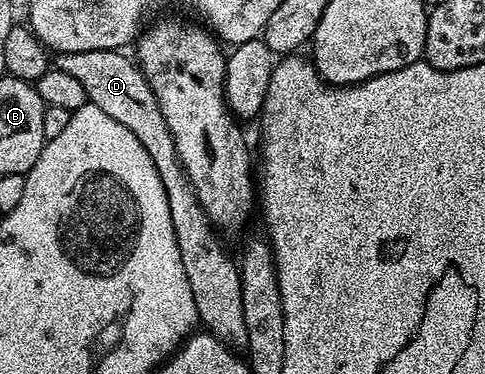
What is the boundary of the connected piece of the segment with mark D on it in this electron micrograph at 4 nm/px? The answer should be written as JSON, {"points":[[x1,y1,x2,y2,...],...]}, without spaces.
{"points":[[122,50,68,52,57,55,56,68,60,72,68,72,68,76,72,76,84,87,86,101,89,105,100,108,100,112,112,116,112,120,120,120,120,124,127,129,130,136,140,140,140,144,144,144,144,152,148,152,148,156,152,156,152,164,156,164,160,184,164,184,164,192,168,196,168,212,172,212,172,232,176,232,176,248,180,248,180,264,184,264,184,276,188,276,188,288,192,288,192,300,196,300,198,322,201,325,206,325,203,326,205,333,216,336,225,346,245,347,244,300,238,275,238,262,235,259,230,259,229,252,222,247,222,242,218,239,219,231,204,212,204,208,180,164,180,156,176,152,176,144,172,140,172,132,168,128,168,120,164,120,164,112,160,112,160,104,144,76,144,72,138,67,137,61,131,55,129,58]]}

